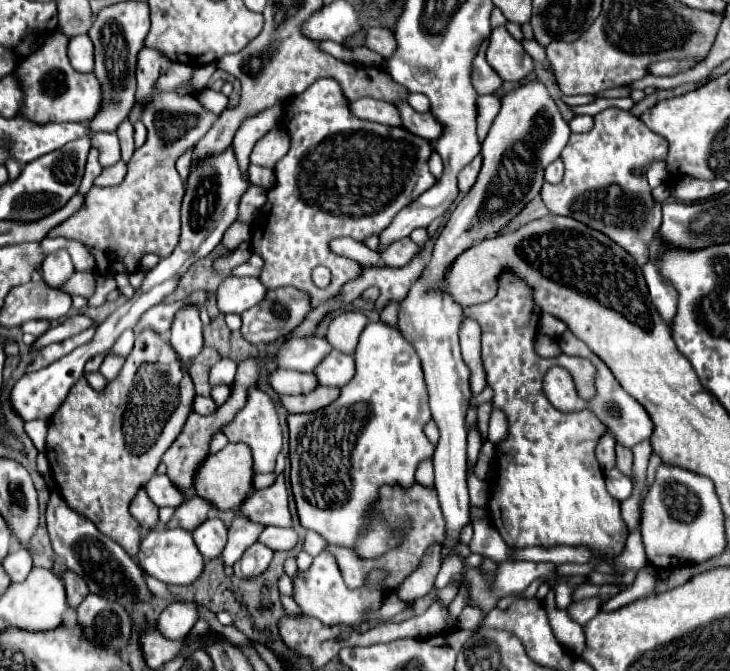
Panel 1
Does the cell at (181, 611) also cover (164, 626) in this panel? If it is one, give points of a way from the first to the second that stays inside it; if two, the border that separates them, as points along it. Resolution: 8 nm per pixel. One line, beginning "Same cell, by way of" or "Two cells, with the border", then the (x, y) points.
Same cell, by way of (174, 620)

